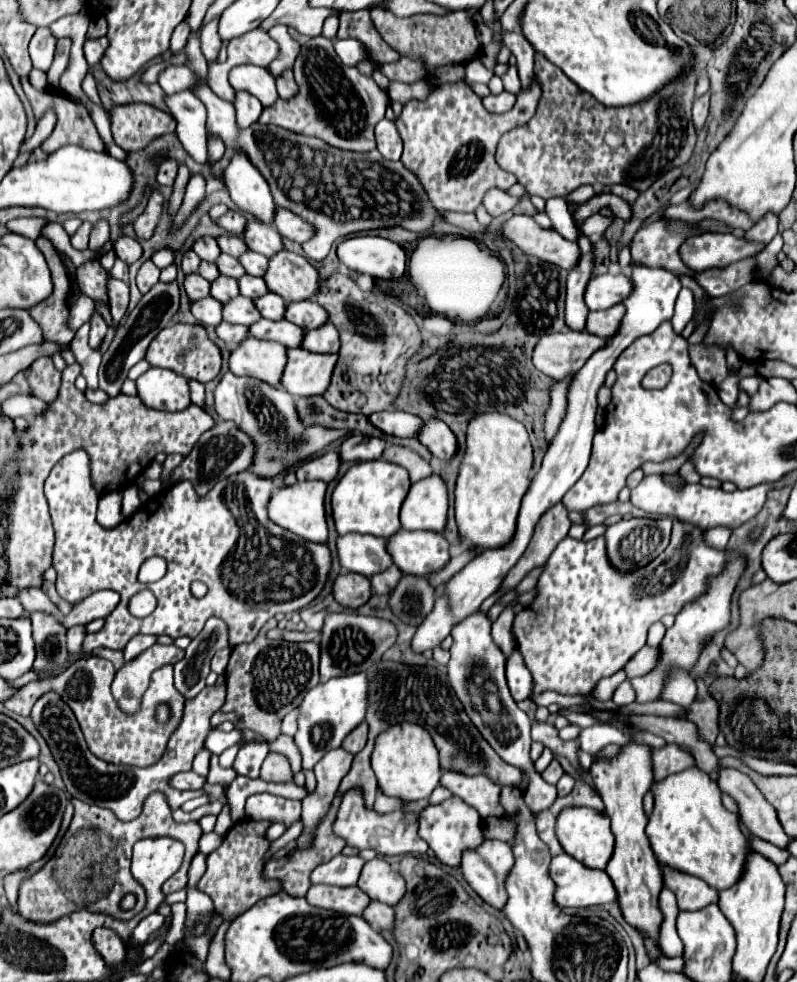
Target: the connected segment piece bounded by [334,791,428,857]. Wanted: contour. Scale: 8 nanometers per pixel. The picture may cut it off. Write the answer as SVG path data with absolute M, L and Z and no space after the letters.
M348 791L342 799L338 817L334 821L334 833L346 839L348 845L358 849L374 849L378 855L424 855L428 845L418 835L418 813L392 811L386 815L374 813L374 809L364 807L364 799L360 799L360 791Z

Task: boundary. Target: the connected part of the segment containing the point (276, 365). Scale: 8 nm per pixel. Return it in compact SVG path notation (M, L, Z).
M246 337L236 349L232 349L228 367L234 375L256 377L280 387L280 375L284 371L286 347L276 341L262 341Z

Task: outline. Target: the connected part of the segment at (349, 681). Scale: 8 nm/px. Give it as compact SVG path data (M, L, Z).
M364 673L344 675L326 683L318 683L306 693L304 701L298 705L298 731L294 735L294 743L302 755L304 769L312 769L324 753L340 747L344 737L364 721L366 697L368 679Z

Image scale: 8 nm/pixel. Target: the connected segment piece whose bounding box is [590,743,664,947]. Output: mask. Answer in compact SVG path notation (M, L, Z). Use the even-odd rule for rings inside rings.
M634 743L626 745L622 747L622 753L616 759L594 763L590 769L590 775L594 777L594 783L600 791L600 797L606 807L606 815L612 819L612 833L616 837L616 849L606 871L614 883L620 911L624 919L642 937L652 939L654 945L660 947L658 935L660 935L660 925L664 915L658 905L658 895L664 887L664 881L662 881L662 869L644 833L646 813L642 809L642 797L646 795L646 791L650 791L650 785L652 785L650 751L652 749L646 745L634 745Z

